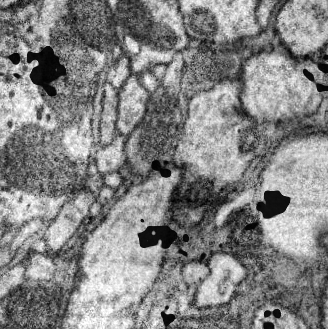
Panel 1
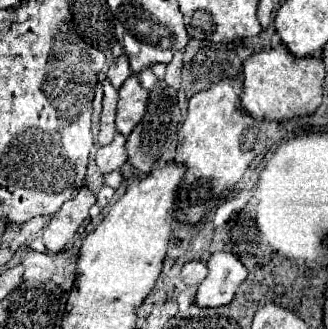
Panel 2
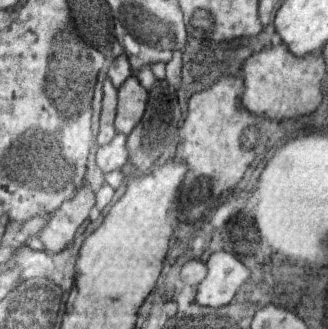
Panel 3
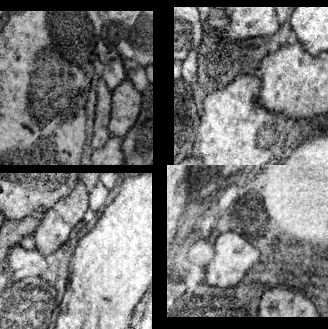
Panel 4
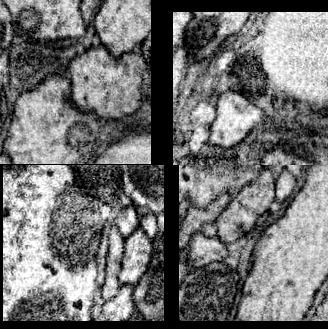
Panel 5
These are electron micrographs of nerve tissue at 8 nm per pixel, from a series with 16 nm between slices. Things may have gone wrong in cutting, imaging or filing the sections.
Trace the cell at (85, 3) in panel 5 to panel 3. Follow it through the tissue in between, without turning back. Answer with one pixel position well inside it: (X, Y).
(269, 2)

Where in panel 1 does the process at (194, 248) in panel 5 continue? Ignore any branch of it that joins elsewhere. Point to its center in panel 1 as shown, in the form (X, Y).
(39, 267)

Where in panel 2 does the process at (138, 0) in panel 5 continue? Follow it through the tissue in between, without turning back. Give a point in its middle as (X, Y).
(305, 23)

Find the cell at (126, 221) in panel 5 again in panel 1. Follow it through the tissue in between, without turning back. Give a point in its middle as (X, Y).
(119, 72)

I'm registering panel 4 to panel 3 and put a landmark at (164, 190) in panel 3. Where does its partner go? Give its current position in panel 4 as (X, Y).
(172, 171)

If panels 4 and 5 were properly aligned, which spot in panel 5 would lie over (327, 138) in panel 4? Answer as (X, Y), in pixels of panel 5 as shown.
(137, 136)

